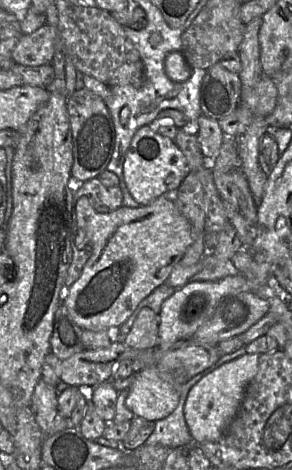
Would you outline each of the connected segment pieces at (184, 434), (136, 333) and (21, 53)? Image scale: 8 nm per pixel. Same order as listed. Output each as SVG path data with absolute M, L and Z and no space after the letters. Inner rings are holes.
M243 346L232 353L224 355L212 366L180 386L180 395L176 408L166 418L155 422L154 430L146 440L145 445L160 445L171 449L188 448L192 446L193 440L184 417L184 405L190 389L212 370L246 353L245 346Z
M149 307L143 308L123 343L136 349L147 349L158 345L159 316Z
M47 23L30 34L23 34L13 49L13 61L25 66L51 64L55 37L56 29Z

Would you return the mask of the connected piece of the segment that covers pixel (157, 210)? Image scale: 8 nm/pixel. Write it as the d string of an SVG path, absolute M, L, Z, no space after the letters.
M161 195L152 203L138 208L121 206L109 213L95 211L84 196L77 200L74 209L78 229L73 242L81 250L90 245L91 255L79 278L65 291L62 303L71 319L83 330L107 331L111 327L120 327L144 298L167 281L172 269L193 242L191 225L173 195Z

